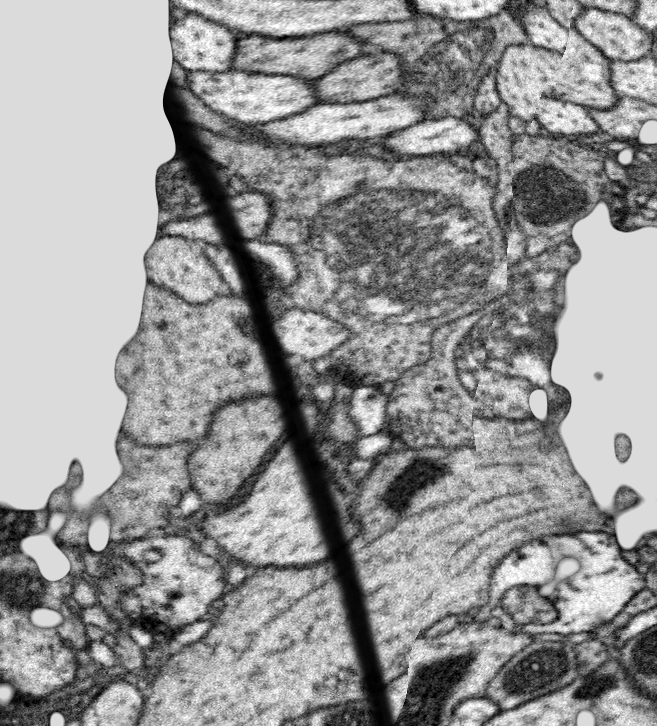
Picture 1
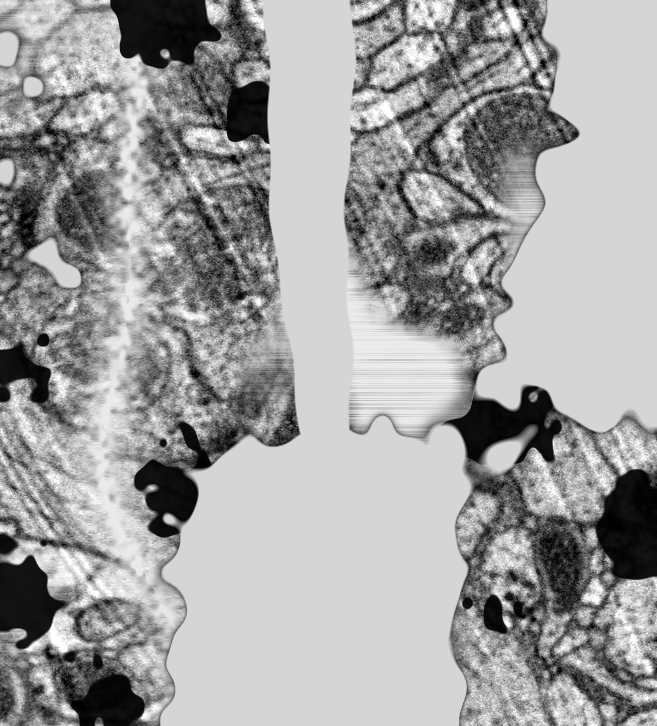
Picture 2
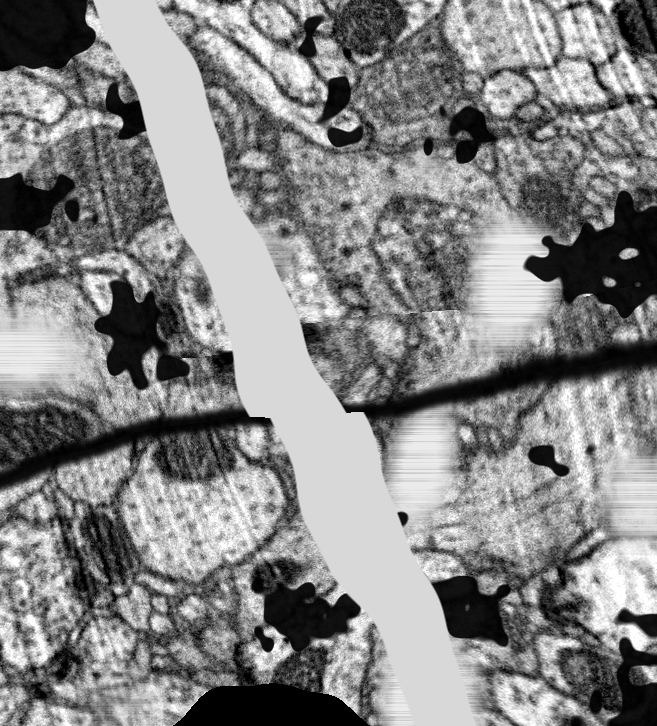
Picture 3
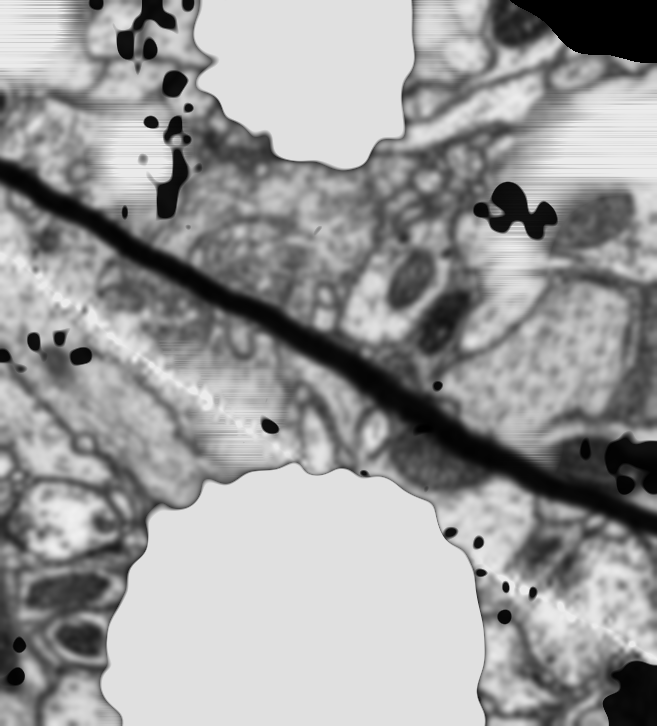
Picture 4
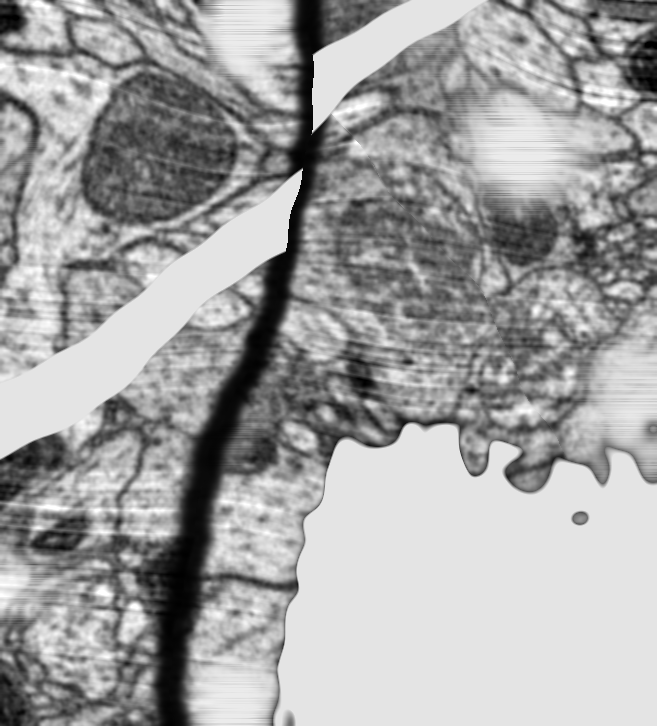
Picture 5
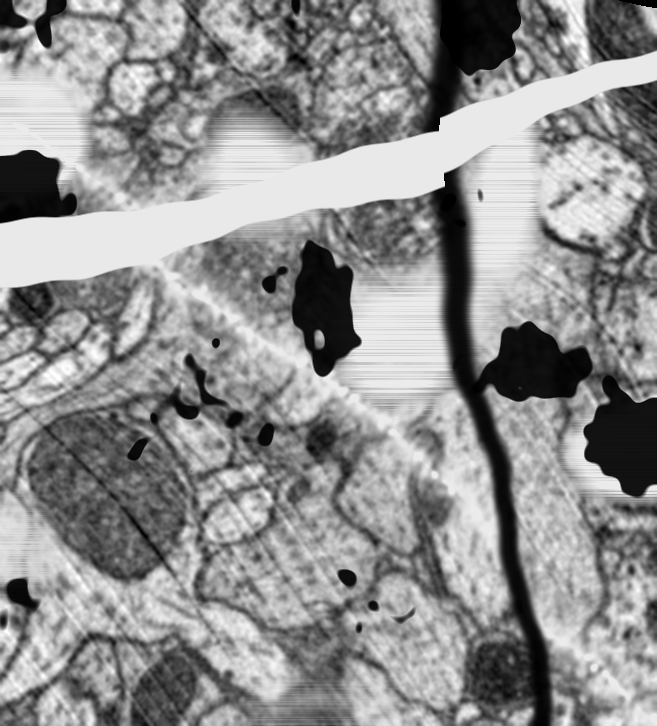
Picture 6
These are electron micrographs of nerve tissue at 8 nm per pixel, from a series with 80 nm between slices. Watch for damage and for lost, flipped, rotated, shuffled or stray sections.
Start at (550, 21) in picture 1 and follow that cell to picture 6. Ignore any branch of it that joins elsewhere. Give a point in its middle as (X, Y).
(0, 60)

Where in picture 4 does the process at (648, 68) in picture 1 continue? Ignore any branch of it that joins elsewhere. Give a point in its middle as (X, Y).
(112, 32)

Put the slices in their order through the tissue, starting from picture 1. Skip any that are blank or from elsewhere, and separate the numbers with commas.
1, 2, 5, 6, 3, 4

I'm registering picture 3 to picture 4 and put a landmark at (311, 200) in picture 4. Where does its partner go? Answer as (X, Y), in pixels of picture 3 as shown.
(379, 192)

